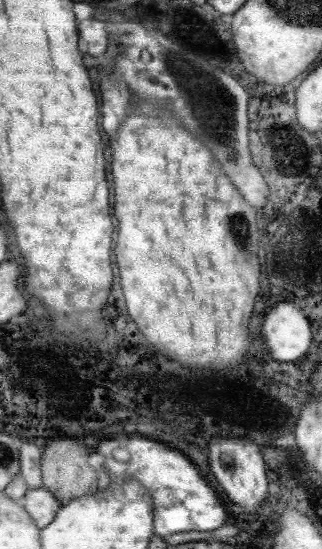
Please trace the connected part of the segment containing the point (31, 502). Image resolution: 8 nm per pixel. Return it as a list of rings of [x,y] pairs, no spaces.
[[[45,486],[28,490],[21,502],[30,512],[31,518],[41,528],[49,526],[57,516],[59,509],[62,508],[62,504],[55,498],[55,494],[51,490],[47,490]]]

